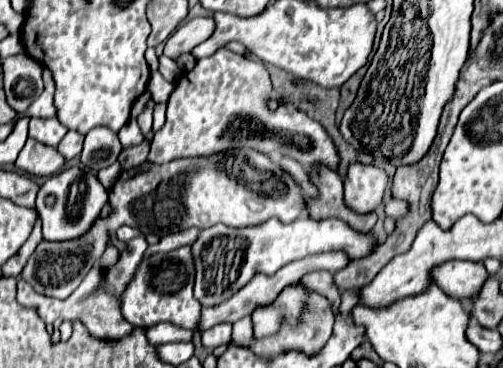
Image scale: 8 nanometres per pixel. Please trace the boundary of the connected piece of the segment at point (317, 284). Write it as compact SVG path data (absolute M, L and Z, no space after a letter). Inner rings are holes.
M320 270L306 274L301 281L312 291L327 298L332 311L338 313L341 296L338 287L334 283L333 275L329 271Z

